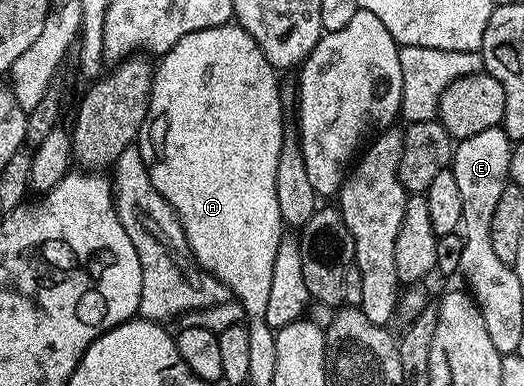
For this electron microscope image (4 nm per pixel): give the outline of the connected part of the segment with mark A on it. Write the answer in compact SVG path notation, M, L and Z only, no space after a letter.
M236 22L221 24L208 30L200 30L192 34L184 34L172 50L168 50L157 61L154 68L154 81L150 91L150 105L138 131L136 147L140 150L140 158L144 158L144 166L148 170L148 178L152 178L152 186L160 190L160 194L172 206L182 224L184 234L188 238L188 246L196 258L196 262L206 272L210 272L217 280L228 286L231 297L238 300L246 308L247 317L265 317L268 308L268 296L272 289L273 263L276 262L278 247L284 237L284 225L280 218L280 206L276 203L276 162L280 162L280 146L282 145L282 94L280 91L279 73L264 58L264 50L256 46L256 38L245 32Z

